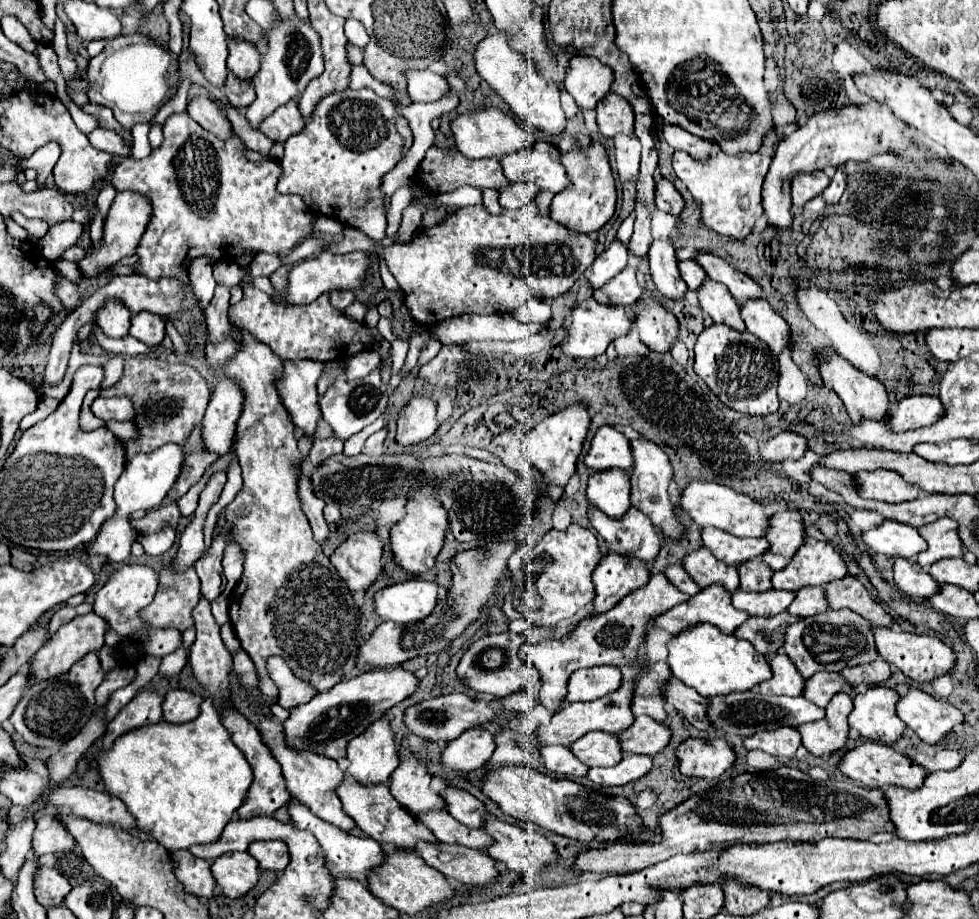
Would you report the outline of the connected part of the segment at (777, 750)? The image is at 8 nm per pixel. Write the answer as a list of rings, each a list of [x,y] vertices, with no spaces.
[[[796,728],[758,732],[758,736],[748,736],[744,740],[746,750],[764,750],[776,758],[794,758],[800,744],[800,732]]]

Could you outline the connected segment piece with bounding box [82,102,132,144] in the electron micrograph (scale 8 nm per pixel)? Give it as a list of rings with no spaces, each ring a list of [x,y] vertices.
[[[88,102],[88,104],[84,104],[84,106],[82,106],[82,110],[84,110],[86,114],[90,114],[90,116],[94,116],[94,118],[98,120],[98,126],[100,126],[100,128],[114,130],[116,134],[120,134],[124,140],[128,140],[128,142],[132,144],[132,132],[130,132],[130,130],[124,130],[124,128],[114,120],[114,116],[112,116],[110,108]]]

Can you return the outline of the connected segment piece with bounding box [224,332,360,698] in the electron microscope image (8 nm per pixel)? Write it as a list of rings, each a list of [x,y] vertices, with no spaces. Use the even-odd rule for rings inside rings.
[[[248,332],[242,334],[242,352],[230,360],[230,368],[226,368],[226,376],[236,378],[244,386],[244,412],[238,420],[236,432],[238,432],[238,460],[242,466],[242,478],[244,486],[236,494],[236,498],[224,508],[224,518],[230,522],[234,540],[242,544],[246,552],[244,560],[244,574],[240,584],[236,586],[236,596],[232,598],[230,606],[230,624],[246,650],[246,654],[252,658],[256,674],[258,674],[258,688],[262,694],[276,698],[278,690],[274,688],[274,682],[266,676],[266,656],[278,654],[284,660],[288,660],[290,668],[294,672],[322,672],[322,686],[334,686],[340,680],[344,680],[354,670],[354,658],[360,646],[360,634],[358,634],[358,620],[360,610],[354,606],[352,594],[346,588],[344,580],[338,576],[336,568],[330,564],[330,560],[322,554],[322,546],[312,538],[312,528],[308,524],[306,514],[302,512],[300,496],[298,496],[298,482],[300,482],[300,466],[302,466],[302,454],[296,446],[294,438],[294,422],[290,418],[290,412],[282,404],[278,396],[276,382],[282,374],[282,360],[266,348],[266,344],[254,340]]]

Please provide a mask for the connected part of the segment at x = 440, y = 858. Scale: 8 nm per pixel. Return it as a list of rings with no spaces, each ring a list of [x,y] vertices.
[[[418,844],[416,852],[424,862],[448,878],[460,880],[462,884],[486,886],[498,882],[496,860],[486,852],[474,852],[456,844]]]

